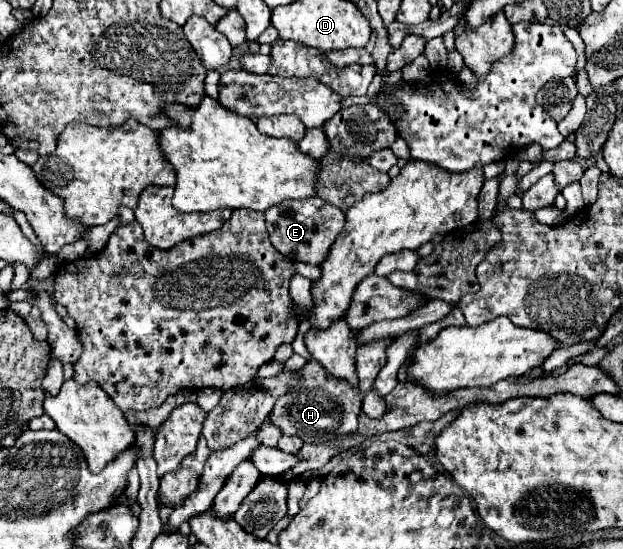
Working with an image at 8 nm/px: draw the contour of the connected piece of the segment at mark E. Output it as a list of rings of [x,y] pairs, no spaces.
[[[320,197],[300,199],[300,201],[284,201],[266,211],[266,225],[270,233],[270,241],[282,255],[292,261],[302,261],[310,265],[320,265],[340,231],[344,229],[344,213],[332,203],[322,201]]]

